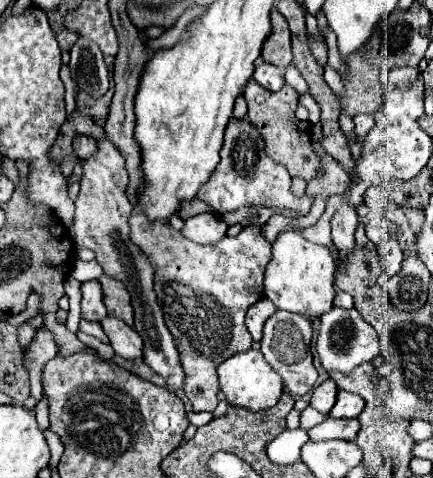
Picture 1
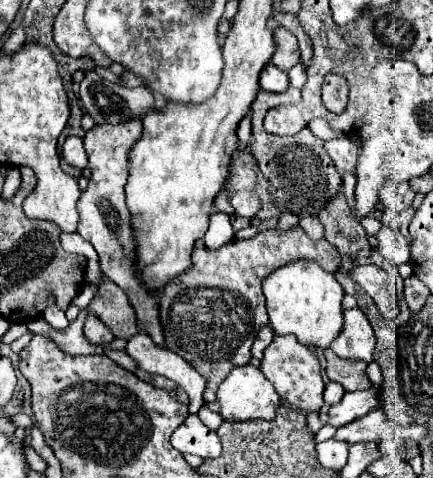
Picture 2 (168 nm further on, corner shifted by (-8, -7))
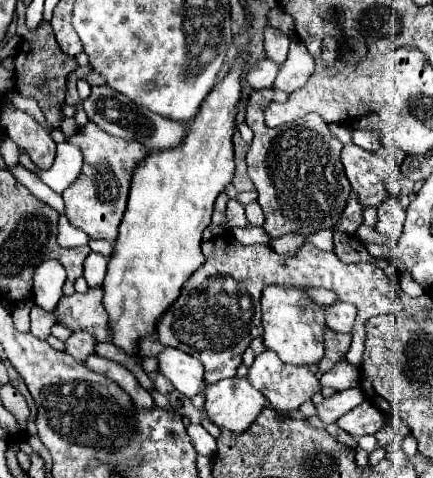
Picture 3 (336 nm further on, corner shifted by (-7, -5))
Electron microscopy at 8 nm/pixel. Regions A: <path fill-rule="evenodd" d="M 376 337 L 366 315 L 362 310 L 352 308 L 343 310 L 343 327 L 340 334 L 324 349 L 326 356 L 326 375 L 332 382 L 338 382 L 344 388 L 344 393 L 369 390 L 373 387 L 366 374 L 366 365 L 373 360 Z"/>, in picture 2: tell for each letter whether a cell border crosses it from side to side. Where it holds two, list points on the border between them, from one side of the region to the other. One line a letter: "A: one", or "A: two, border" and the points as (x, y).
A: two, border (329, 346), (340, 357), (362, 359), (366, 363)

